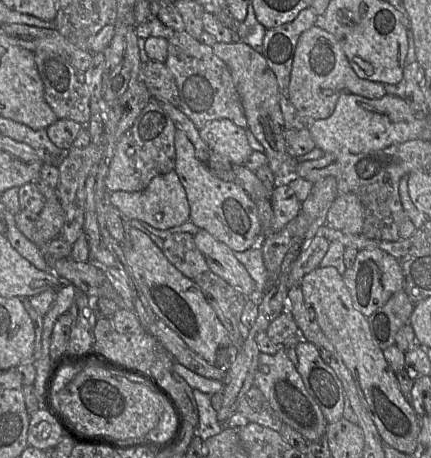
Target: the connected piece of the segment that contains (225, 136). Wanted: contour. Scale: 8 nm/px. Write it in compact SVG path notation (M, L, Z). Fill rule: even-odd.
M215 119L199 130L200 137L210 150L209 170L215 170L217 160L227 160L232 165L243 165L251 155L246 132L229 119Z

